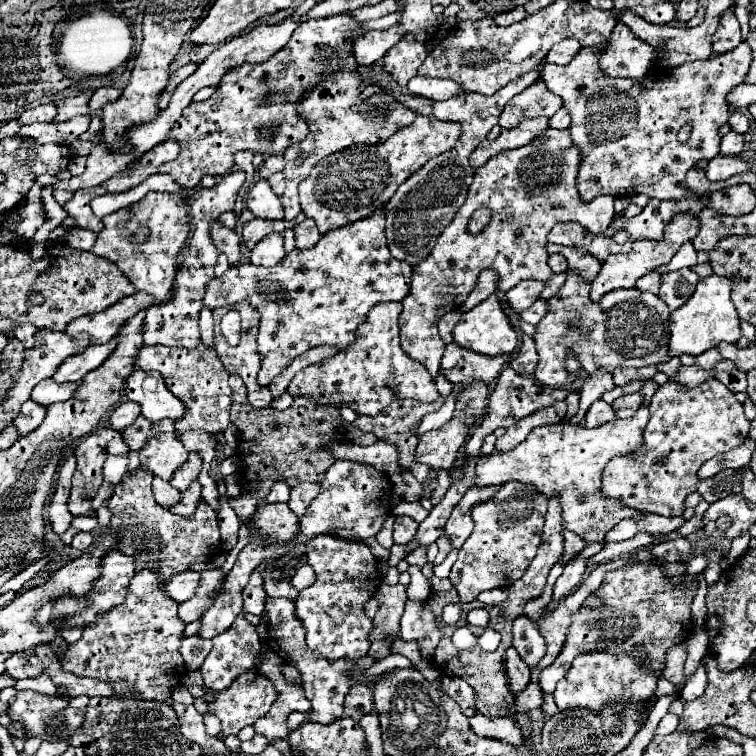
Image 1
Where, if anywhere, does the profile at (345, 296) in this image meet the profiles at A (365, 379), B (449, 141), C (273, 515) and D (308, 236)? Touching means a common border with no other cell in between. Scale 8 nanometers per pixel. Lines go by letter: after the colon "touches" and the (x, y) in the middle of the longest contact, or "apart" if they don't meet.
A: touches (366, 319)
B: touches (355, 221)
C: apart
D: touches (311, 247)

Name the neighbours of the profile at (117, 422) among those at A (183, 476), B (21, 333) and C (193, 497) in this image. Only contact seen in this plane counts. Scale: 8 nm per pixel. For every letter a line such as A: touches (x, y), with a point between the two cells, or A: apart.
A: apart
B: apart
C: apart

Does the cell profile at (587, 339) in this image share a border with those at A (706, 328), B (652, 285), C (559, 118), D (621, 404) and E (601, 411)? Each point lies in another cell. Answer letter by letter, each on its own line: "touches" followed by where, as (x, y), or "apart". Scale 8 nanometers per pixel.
A: touches (669, 334)
B: touches (645, 291)
C: apart
D: apart
E: apart

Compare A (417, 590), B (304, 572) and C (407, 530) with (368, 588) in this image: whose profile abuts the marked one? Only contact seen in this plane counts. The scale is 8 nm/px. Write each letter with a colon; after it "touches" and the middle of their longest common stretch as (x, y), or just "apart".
A: apart
B: touches (315, 577)
C: apart

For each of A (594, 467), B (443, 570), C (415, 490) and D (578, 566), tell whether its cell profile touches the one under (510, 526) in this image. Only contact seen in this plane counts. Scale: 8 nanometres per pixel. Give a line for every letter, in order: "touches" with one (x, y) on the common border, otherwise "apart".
A: touches (527, 483)
B: touches (453, 564)
C: apart
D: apart

